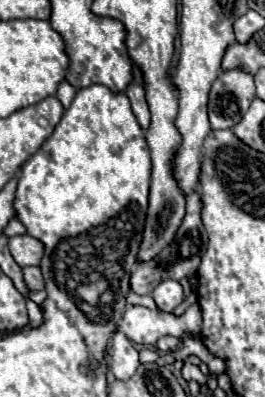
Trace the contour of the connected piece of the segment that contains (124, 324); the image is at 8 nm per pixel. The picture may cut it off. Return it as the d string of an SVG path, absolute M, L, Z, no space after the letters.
M192 304L186 314L174 316L168 312L152 312L144 306L132 306L122 314L120 330L136 344L154 346L164 334L182 336L184 332L198 334L201 330L202 314L198 304Z

